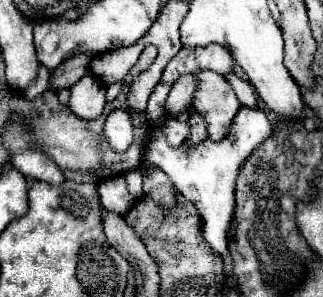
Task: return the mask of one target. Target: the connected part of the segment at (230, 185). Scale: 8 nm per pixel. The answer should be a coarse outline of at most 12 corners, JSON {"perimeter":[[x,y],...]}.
{"perimeter":[[243,106],[229,134],[167,146],[149,128],[143,166],[163,170],[197,206],[223,258],[239,168],[273,124]]}

